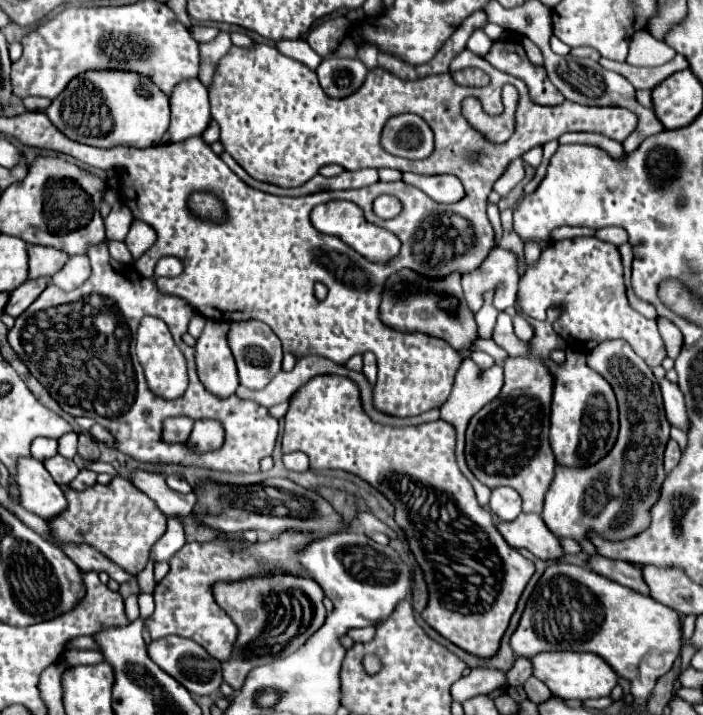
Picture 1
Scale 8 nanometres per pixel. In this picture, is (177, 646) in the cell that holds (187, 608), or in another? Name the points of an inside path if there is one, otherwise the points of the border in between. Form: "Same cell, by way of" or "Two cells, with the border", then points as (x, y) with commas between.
Two cells, with the border (152, 640), (162, 639), (169, 635), (186, 637), (204, 647), (209, 655), (212, 655), (221, 662)

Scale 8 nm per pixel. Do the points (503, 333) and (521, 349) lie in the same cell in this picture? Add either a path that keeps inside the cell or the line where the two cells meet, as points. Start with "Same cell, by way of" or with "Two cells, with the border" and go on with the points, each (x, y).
Same cell, by way of (511, 344)

